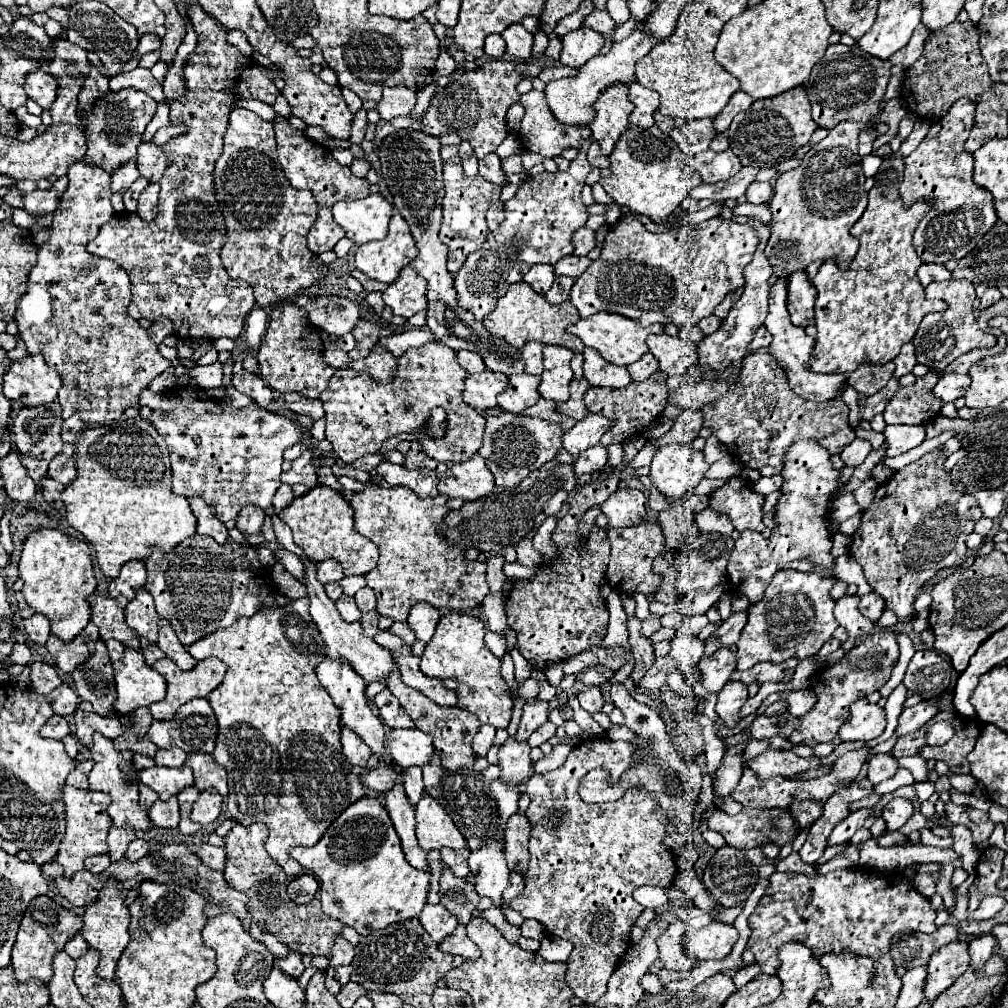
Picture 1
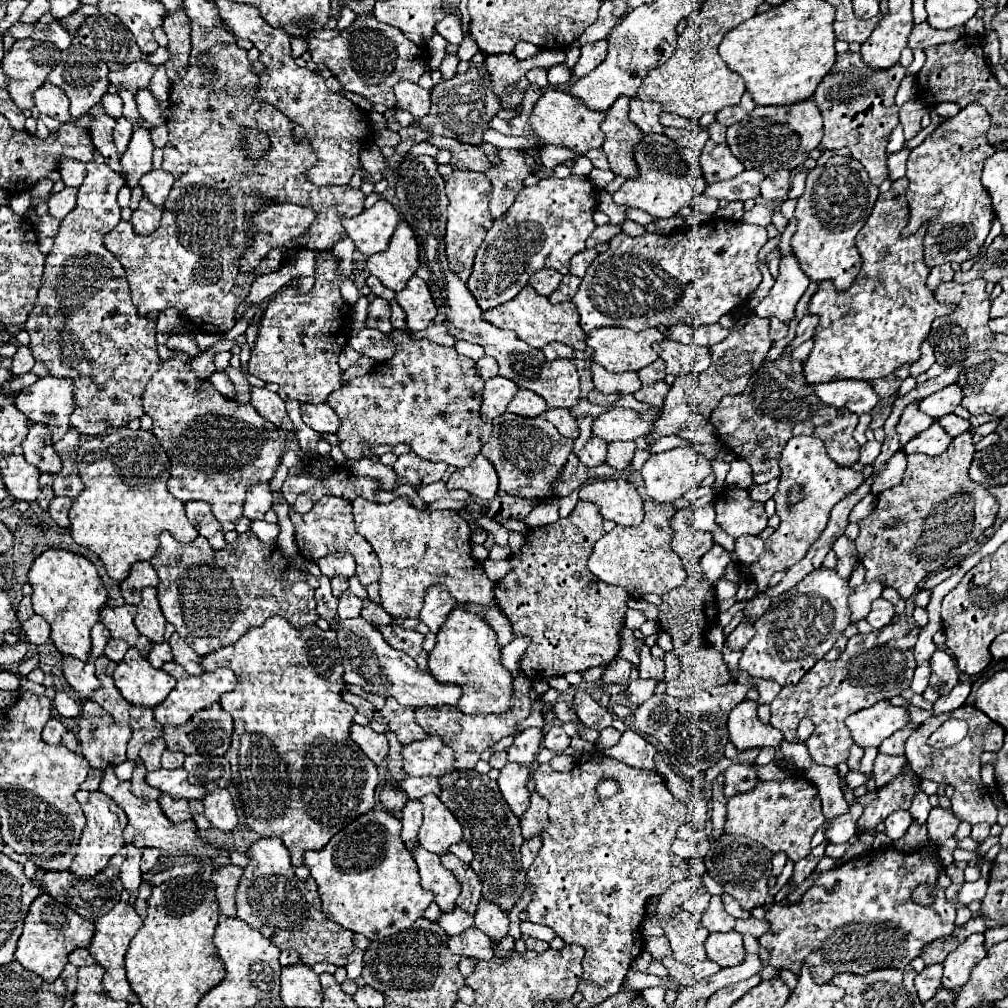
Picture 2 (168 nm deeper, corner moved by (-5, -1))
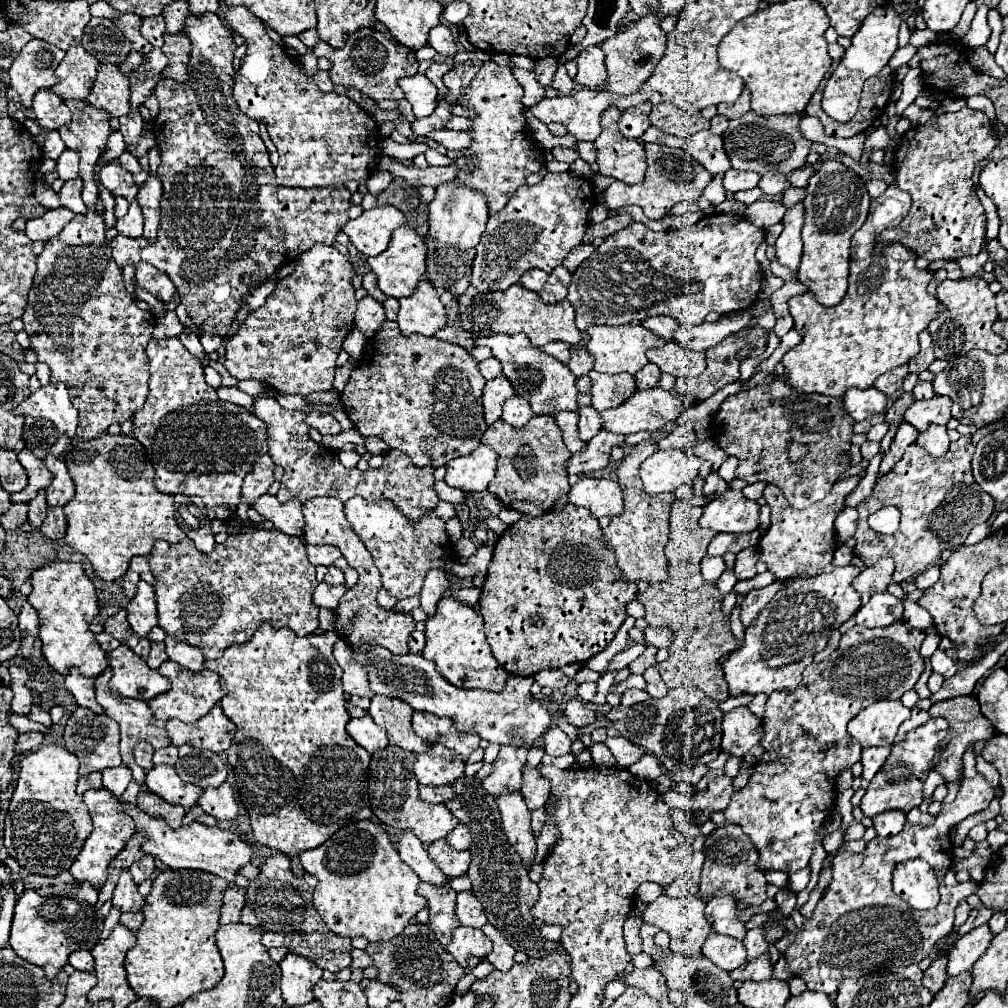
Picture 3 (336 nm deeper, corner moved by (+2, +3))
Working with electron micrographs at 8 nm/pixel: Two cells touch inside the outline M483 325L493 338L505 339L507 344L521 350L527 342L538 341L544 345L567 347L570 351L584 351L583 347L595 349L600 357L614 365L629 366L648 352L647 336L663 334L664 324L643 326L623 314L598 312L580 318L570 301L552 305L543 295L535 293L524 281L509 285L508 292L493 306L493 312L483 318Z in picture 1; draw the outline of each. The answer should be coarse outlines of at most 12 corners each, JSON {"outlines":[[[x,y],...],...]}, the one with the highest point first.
{"outlines":[[[524,281],[483,318],[493,338],[584,351],[567,332],[570,301],[552,305]],[[598,312],[567,328],[614,365],[629,366],[648,352],[643,326],[623,314]]]}

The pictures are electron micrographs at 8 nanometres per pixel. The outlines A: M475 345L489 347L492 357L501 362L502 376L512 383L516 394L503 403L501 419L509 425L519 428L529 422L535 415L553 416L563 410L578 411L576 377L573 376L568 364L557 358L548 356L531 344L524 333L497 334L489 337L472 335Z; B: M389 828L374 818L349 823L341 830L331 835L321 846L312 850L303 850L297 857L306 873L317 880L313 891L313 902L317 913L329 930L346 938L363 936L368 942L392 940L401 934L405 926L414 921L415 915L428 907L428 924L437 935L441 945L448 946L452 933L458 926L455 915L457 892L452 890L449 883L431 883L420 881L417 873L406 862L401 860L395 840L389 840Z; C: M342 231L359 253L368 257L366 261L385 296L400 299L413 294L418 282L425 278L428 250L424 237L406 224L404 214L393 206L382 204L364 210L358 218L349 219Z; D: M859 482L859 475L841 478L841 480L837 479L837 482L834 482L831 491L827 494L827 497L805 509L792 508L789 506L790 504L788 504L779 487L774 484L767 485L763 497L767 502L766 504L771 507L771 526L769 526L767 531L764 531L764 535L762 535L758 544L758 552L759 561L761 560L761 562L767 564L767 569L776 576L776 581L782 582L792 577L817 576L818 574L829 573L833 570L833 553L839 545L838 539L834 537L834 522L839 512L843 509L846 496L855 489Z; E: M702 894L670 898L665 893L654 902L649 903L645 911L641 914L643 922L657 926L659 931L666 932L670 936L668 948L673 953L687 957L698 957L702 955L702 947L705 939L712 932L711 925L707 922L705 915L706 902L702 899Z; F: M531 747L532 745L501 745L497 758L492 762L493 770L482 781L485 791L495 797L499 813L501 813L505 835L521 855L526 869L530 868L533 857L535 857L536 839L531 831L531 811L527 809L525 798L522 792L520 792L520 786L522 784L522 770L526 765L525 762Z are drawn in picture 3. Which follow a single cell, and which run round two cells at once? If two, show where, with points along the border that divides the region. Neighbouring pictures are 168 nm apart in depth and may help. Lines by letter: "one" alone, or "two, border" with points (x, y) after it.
A: two, border (516, 394), (523, 396), (528, 401), (535, 414)
B: two, border (420, 881), (417, 885), (417, 892), (424, 897), (428, 906)
C: two, border (405, 224), (402, 223), (392, 232), (384, 250), (368, 257)
D: one
E: one
F: two, border (519, 789), (503, 788), (495, 797)

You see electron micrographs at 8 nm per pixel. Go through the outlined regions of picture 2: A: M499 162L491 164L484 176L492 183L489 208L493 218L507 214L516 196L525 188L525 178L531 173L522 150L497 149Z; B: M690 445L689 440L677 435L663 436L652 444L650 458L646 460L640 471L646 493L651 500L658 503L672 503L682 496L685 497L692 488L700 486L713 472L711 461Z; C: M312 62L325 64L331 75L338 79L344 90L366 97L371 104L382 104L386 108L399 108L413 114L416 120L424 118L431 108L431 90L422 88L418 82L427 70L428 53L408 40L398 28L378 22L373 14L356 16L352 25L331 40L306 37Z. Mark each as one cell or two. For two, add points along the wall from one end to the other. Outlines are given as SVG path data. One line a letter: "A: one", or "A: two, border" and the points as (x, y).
A: one
B: two, border (689, 447), (678, 446), (651, 453)
C: two, border (417, 83), (400, 80), (393, 87), (395, 107)

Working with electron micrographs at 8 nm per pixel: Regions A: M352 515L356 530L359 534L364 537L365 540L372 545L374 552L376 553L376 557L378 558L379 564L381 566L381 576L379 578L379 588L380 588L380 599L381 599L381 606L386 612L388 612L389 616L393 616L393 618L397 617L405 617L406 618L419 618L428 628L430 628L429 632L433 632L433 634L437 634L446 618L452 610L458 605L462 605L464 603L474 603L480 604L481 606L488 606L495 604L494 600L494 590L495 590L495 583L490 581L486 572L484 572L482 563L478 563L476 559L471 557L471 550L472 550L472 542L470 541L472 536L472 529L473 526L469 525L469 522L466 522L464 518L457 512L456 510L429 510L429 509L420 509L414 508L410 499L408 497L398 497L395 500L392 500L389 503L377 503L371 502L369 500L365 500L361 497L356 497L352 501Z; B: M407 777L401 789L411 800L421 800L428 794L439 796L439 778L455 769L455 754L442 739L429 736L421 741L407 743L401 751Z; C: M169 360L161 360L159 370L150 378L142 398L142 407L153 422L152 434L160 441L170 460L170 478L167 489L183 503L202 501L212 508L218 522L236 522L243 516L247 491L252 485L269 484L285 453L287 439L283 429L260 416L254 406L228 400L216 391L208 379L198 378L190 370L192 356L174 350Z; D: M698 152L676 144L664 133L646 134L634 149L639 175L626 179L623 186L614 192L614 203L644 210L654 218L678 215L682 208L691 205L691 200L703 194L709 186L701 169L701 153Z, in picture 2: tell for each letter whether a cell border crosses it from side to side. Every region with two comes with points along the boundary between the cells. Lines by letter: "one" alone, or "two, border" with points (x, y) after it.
A: two, border (459, 604), (441, 585), (434, 584), (422, 597), (419, 617)
B: two, border (407, 776), (433, 775), (438, 779)
C: one
D: one

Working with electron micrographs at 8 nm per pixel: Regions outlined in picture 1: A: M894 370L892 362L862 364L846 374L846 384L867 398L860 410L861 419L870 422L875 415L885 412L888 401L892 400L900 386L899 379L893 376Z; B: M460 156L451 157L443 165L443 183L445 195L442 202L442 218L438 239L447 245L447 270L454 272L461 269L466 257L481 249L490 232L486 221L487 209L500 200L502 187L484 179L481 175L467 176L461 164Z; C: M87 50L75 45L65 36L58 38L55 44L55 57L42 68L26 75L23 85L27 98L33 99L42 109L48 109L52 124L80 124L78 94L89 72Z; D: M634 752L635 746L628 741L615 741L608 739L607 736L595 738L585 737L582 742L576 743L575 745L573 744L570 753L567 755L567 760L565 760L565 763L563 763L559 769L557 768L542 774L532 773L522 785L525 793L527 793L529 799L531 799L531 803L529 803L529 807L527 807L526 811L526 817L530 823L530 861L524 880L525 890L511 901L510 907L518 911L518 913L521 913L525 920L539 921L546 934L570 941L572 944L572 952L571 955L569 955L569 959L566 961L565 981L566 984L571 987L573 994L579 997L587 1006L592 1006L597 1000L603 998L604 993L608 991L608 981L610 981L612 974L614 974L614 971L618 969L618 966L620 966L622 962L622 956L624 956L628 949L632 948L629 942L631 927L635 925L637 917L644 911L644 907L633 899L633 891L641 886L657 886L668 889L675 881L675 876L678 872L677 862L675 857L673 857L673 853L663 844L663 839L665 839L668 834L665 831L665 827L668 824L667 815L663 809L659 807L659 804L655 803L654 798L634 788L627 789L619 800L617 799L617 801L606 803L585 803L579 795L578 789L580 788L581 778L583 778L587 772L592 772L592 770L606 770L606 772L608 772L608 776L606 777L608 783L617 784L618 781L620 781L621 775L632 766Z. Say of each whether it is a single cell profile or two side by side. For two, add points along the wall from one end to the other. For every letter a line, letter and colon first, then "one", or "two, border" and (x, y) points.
A: two, border (892, 375), (881, 388), (866, 397)
B: one
C: two, border (41, 68), (48, 72), (58, 85), (57, 94), (49, 109)
D: one

